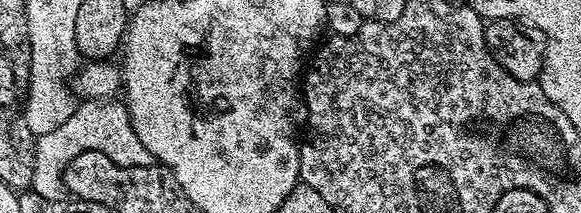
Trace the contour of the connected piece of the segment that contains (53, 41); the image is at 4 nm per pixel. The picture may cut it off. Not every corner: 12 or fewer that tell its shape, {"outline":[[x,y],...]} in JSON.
{"outline":[[72,23],[32,31],[22,112],[32,134],[76,112]]}

